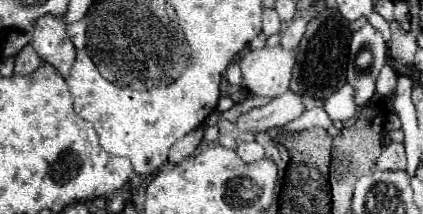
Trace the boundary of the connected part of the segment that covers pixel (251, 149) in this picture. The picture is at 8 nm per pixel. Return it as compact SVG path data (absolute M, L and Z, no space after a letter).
M244 142L238 146L238 156L244 162L256 162L256 160L264 158L264 148L258 142Z

